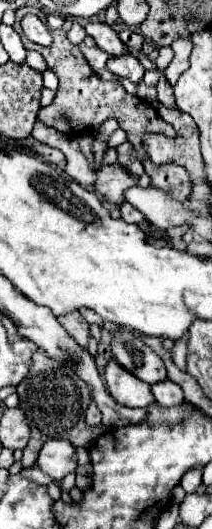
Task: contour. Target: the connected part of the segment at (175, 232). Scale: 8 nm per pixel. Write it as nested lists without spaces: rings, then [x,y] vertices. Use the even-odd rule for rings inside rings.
[[[186,225],[169,228],[167,235],[171,237],[171,245],[179,251],[185,251],[185,243],[181,241],[181,235],[184,235],[185,232],[189,230],[189,227]]]

